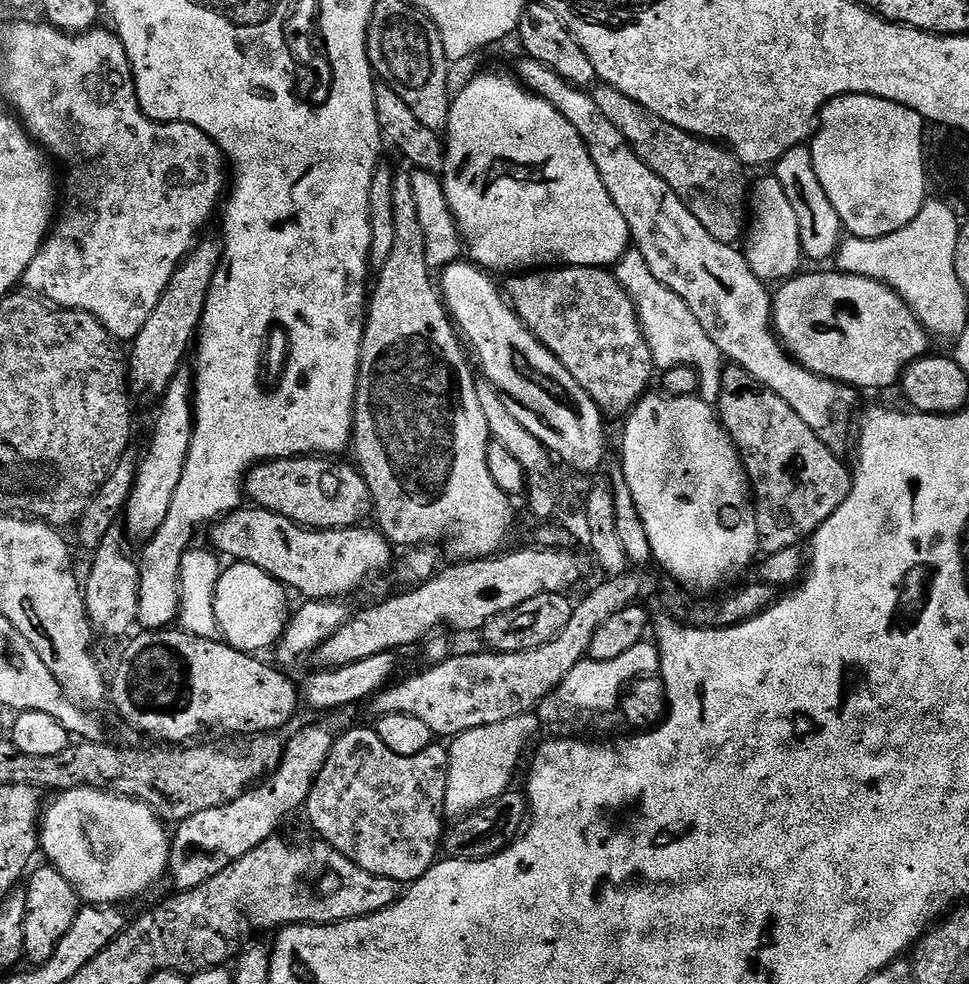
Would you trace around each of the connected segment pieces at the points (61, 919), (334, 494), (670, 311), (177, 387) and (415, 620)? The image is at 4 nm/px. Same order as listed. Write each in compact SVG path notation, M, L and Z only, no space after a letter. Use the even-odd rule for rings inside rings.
M51 866L35 868L31 869L26 880L26 940L24 942L24 960L32 966L50 962L58 942L66 938L66 930L74 926L74 918L78 918L82 907L82 901L74 886L58 869Z
M320 454L266 460L249 471L243 491L255 507L290 518L290 522L299 524L301 528L354 528L363 521L360 519L367 512L369 515L373 511L372 495L360 469L340 460L343 459L325 458Z
M630 250L624 259L615 265L614 275L616 280L626 290L626 294L635 299L636 315L640 317L640 324L644 328L644 336L648 339L652 363L657 369L663 370L674 366L686 366L701 374L707 372L723 373L726 361L721 356L718 346L710 342L710 334L702 330L702 322L690 314L690 306L678 298L654 274L650 274L650 266L642 258L642 254Z
M181 366L177 370L170 386L166 386L163 396L159 397L158 404L160 409L157 410L156 421L152 424L152 441L148 444L148 453L139 461L128 507L122 513L127 535L133 541L140 540L139 542L151 540L155 532L166 522L174 490L178 490L178 481L182 478L182 470L186 466L186 454L190 454L190 438L196 421L194 372L191 367Z
M531 546L532 548L520 548L517 552L508 552L509 550L501 551L499 554L491 557L485 558L483 560L466 560L457 563L456 568L448 568L445 570L437 571L436 575L430 580L426 580L417 583L416 588L412 588L409 592L404 593L402 596L394 596L390 600L384 601L382 604L374 604L370 608L366 609L365 612L360 612L357 614L349 615L348 620L342 627L337 630L333 636L329 637L328 640L322 641L319 648L314 652L314 659L320 664L321 669L326 668L341 668L342 666L350 666L351 663L360 662L362 659L371 658L376 654L382 654L383 652L396 652L401 650L400 648L408 648L411 644L419 645L421 642L427 641L428 637L433 635L437 630L445 624L448 628L453 628L456 632L476 632L479 633L484 627L484 623L490 618L494 618L498 614L506 614L506 610L514 610L514 606L522 606L522 602L530 602L530 598L538 598L538 594L558 594L563 592L565 594L571 593L571 588L579 582L584 576L584 564L575 556L572 552L564 552L568 550L561 550L560 548L542 548L539 546Z

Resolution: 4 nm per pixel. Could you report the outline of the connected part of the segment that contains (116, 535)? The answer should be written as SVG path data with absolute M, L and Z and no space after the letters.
M117 526L109 530L106 538L94 549L96 556L92 560L92 569L88 572L88 581L82 584L84 609L88 611L88 619L93 629L104 636L127 637L133 631L138 620L138 602L140 601L140 565L128 553L129 541L123 527Z

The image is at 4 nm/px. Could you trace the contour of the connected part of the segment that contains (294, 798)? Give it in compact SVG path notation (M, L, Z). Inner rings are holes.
M316 724L294 733L292 737L287 737L284 745L284 757L278 771L274 772L263 784L250 788L234 802L227 803L226 806L202 810L201 813L194 814L193 817L177 825L174 835L171 837L170 880L172 878L173 889L176 892L189 892L202 886L202 882L214 878L214 874L222 874L222 870L226 870L226 866L238 862L238 858L250 854L250 850L254 850L254 846L262 846L262 842L275 835L288 816L299 809L301 811L307 805L313 782L316 781L316 775L322 770L333 743L333 733L328 733L326 729L319 728Z

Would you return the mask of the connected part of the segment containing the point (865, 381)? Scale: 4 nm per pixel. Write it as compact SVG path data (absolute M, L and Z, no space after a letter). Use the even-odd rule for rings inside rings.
M839 270L786 279L772 296L772 328L804 369L857 390L888 388L915 360L929 355L930 336L888 284Z

